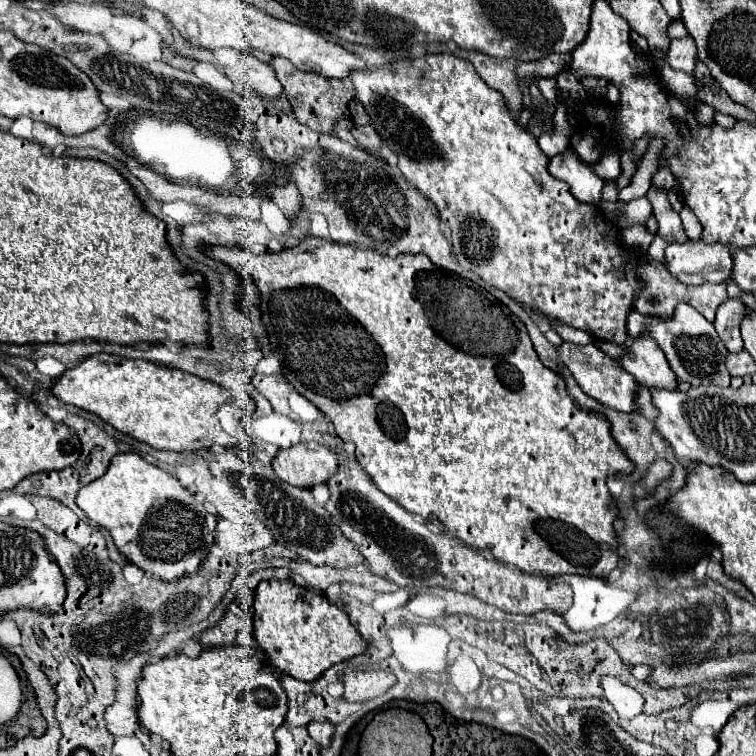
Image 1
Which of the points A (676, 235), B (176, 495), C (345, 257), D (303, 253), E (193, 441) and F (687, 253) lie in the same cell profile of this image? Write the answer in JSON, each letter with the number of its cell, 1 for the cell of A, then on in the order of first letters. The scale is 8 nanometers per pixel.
{"A":1,"B":2,"C":3,"D":3,"E":4,"F":5}

